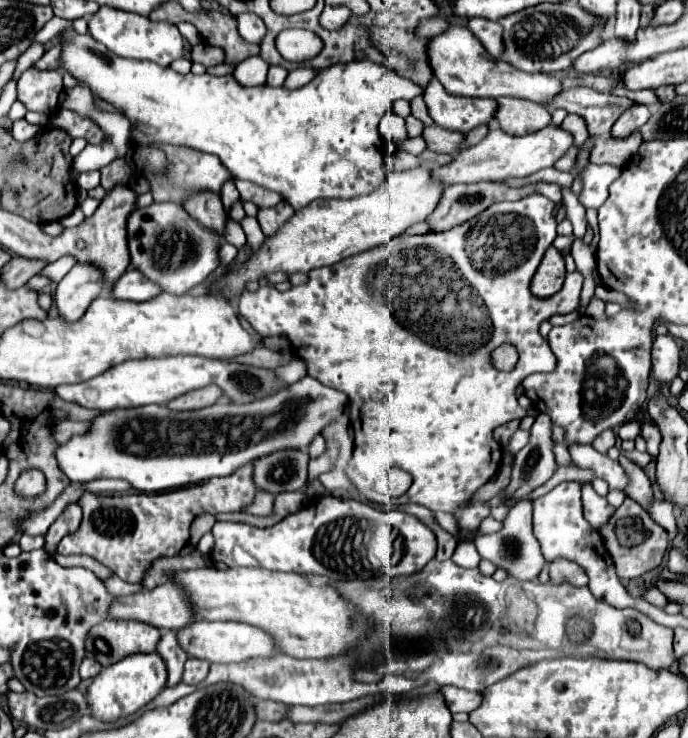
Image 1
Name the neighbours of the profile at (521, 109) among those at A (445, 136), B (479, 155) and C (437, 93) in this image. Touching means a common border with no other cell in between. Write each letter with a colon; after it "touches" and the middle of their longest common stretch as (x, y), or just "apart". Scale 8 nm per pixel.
A: apart
B: touches (520, 135)
C: touches (496, 110)

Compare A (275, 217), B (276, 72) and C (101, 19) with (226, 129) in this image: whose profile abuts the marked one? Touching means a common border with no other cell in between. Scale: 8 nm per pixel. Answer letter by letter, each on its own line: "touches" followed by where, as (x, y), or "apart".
A: touches (289, 204)
B: touches (273, 86)
C: touches (126, 56)

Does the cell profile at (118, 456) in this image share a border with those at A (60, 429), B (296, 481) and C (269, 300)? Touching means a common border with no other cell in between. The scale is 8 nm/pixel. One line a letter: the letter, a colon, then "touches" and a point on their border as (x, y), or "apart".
A: touches (77, 435)
B: touches (279, 449)
C: touches (333, 388)

